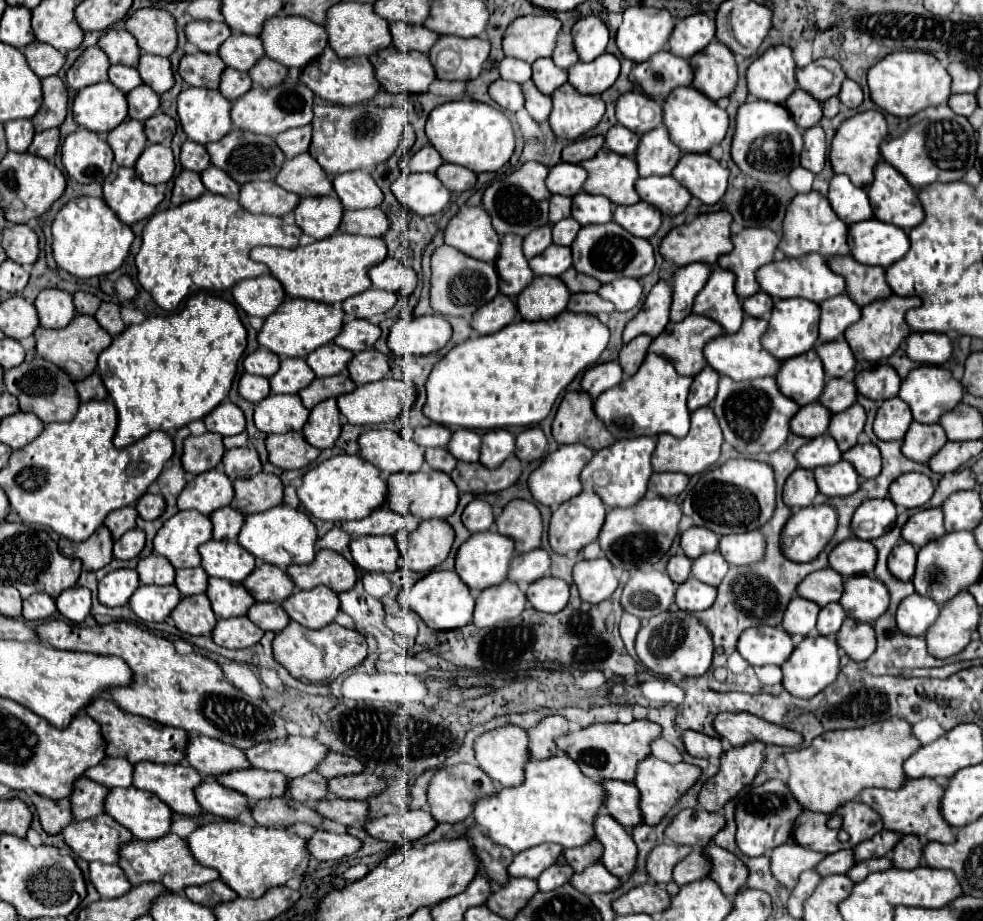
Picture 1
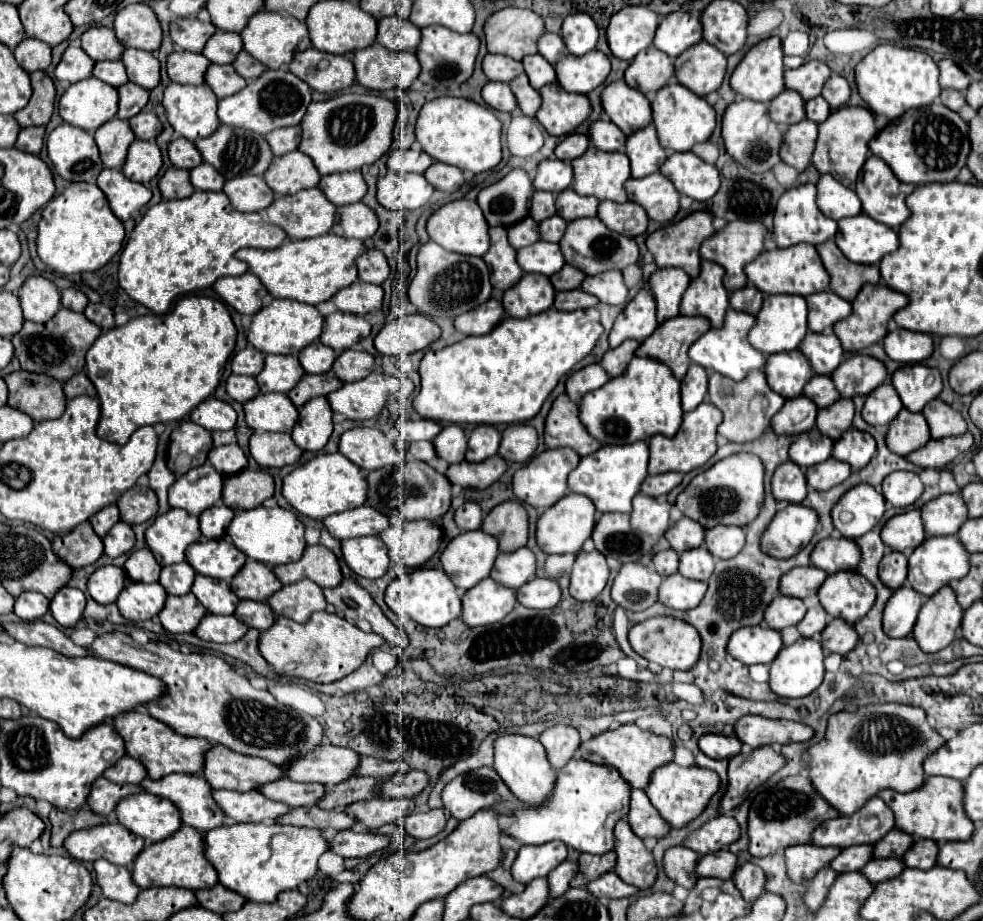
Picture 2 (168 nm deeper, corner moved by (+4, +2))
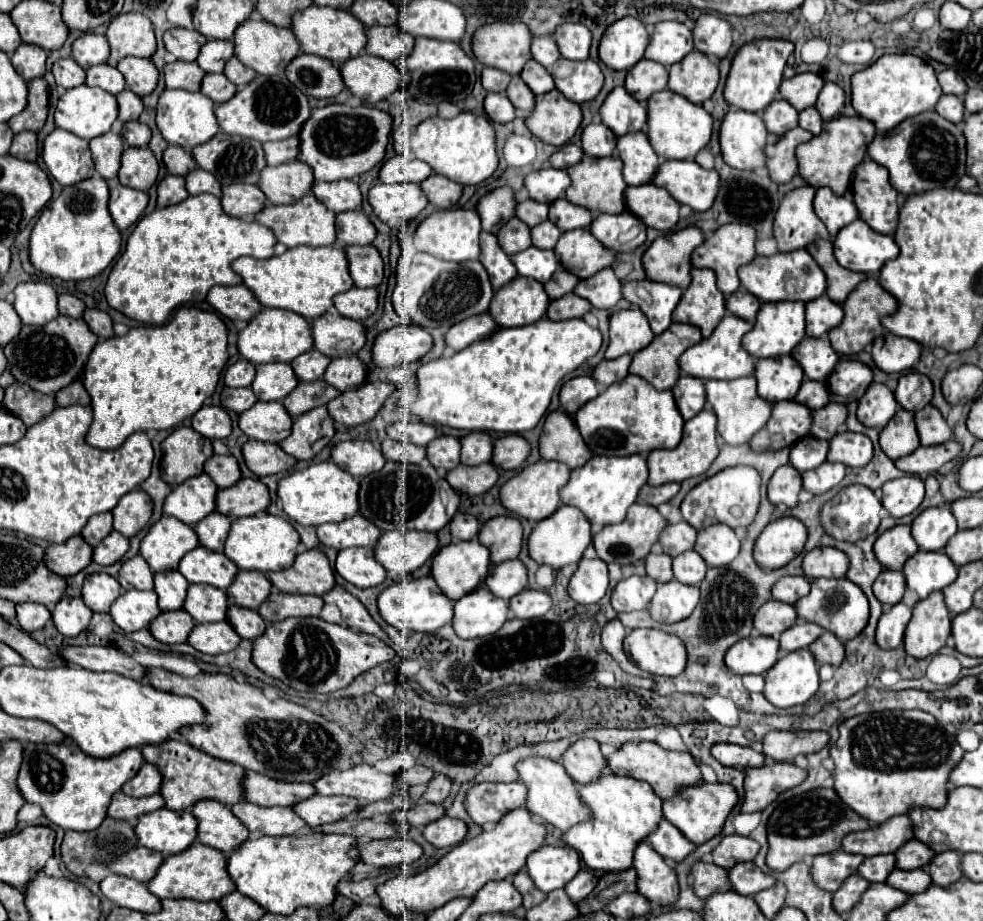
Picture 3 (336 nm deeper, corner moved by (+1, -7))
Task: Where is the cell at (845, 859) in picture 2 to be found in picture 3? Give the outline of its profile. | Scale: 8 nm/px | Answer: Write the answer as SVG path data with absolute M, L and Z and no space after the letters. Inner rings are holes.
M875 855L867 857L859 865L857 873L873 883L873 881L885 881L893 869L895 869L895 855Z

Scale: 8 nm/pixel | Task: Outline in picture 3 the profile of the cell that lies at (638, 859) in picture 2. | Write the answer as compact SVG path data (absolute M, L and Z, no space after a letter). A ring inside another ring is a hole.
M641 841L635 847L633 867L637 871L637 891L645 895L651 903L671 905L679 893L677 875L673 867L665 863L665 859L653 851L647 841Z

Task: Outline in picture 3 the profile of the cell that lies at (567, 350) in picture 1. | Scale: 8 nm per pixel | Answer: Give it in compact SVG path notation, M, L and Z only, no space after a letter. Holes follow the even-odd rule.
M547 317L537 323L515 327L515 329L497 329L491 337L475 341L463 351L457 351L453 357L441 357L429 361L417 369L419 395L411 407L411 413L423 423L447 425L463 431L497 431L497 433L521 433L533 429L545 415L553 391L559 381L581 367L589 357L601 349L601 333L593 329L583 319L571 321L551 321Z

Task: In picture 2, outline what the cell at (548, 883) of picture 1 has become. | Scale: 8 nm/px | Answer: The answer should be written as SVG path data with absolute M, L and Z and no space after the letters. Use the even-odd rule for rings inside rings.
M562 862L560 866L556 866L550 876L548 876L548 882L550 882L550 894L556 898L556 896L562 896L564 890L570 888L570 880L576 876L576 862Z

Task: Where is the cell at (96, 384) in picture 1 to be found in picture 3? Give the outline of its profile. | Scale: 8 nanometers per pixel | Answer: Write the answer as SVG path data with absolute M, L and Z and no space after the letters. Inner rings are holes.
M73 381L71 385L63 387L57 395L57 405L59 407L69 407L69 405L91 405L91 397L87 393L87 389L83 387L81 381Z

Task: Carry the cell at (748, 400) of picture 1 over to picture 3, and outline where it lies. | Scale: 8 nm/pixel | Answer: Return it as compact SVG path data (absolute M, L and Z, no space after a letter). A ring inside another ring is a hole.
M741 377L739 381L707 381L707 401L711 403L719 423L717 433L723 437L727 445L745 445L751 437L765 427L771 417L773 403L757 395L757 381L755 377Z

